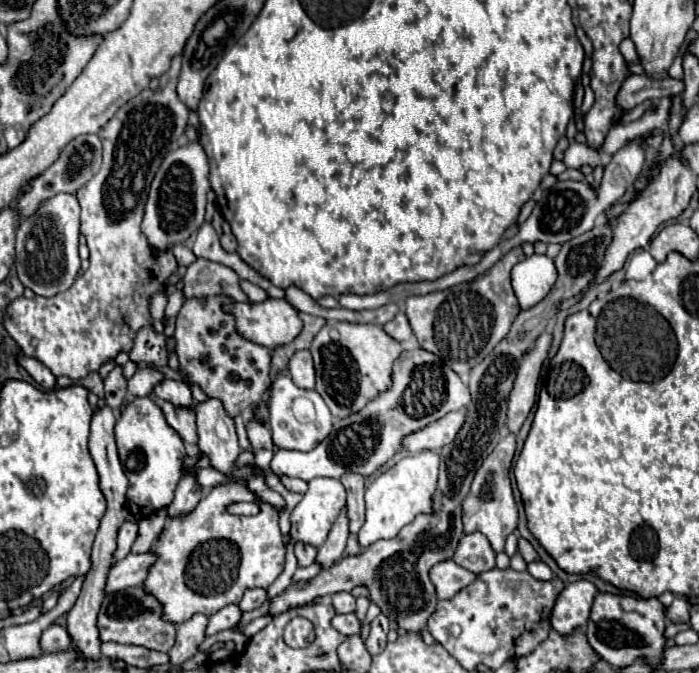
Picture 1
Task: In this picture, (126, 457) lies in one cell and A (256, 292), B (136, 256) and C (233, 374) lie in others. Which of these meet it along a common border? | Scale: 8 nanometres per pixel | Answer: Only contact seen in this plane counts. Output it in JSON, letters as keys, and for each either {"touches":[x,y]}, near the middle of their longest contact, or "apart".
{"A":"apart","B":"apart","C":"apart"}

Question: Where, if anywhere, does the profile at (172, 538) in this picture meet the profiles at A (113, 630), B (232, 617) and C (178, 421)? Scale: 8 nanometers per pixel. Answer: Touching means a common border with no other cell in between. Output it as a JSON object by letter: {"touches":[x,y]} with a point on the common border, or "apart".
{"A":{"touches":[159,605]},"B":{"touches":[223,607]},"C":"apart"}

